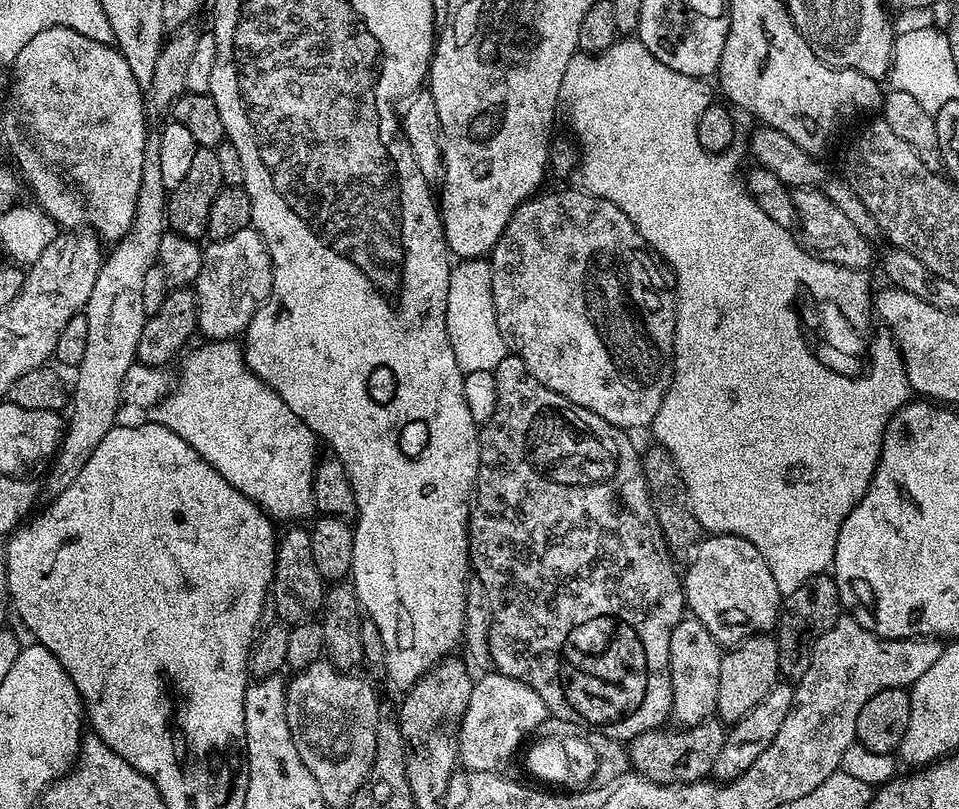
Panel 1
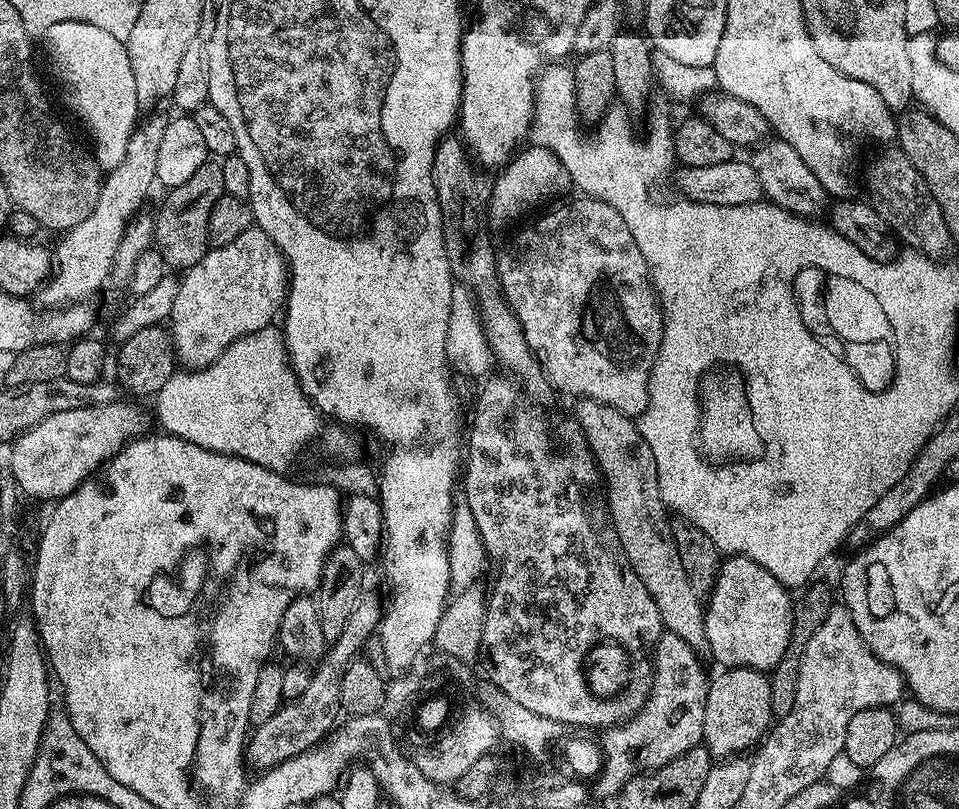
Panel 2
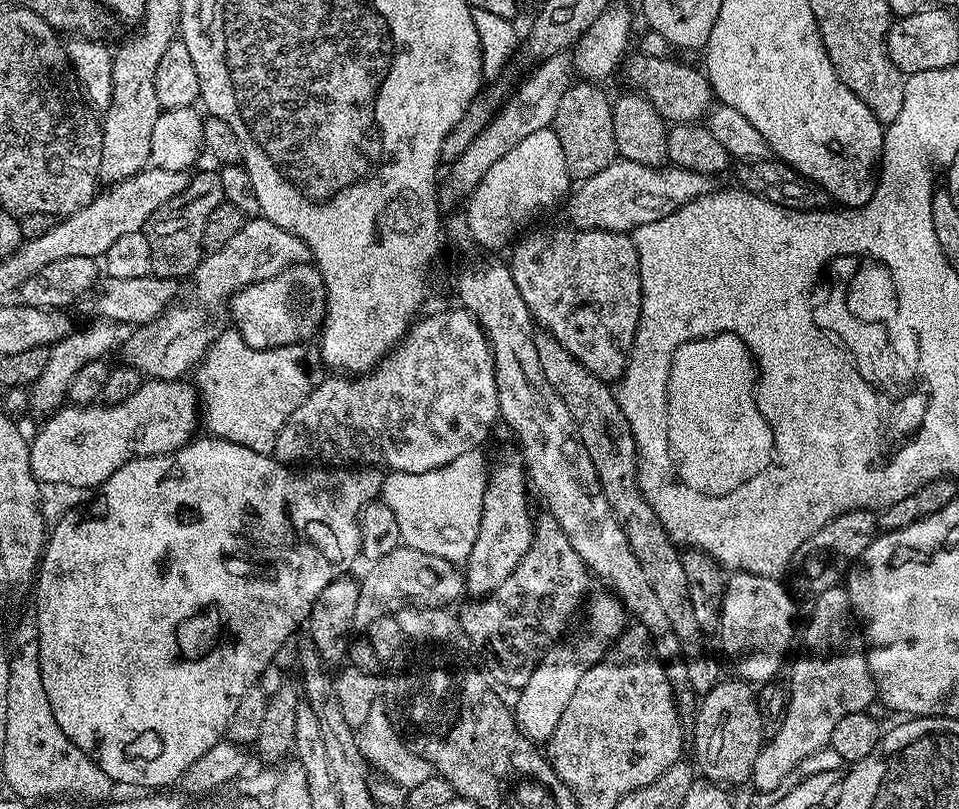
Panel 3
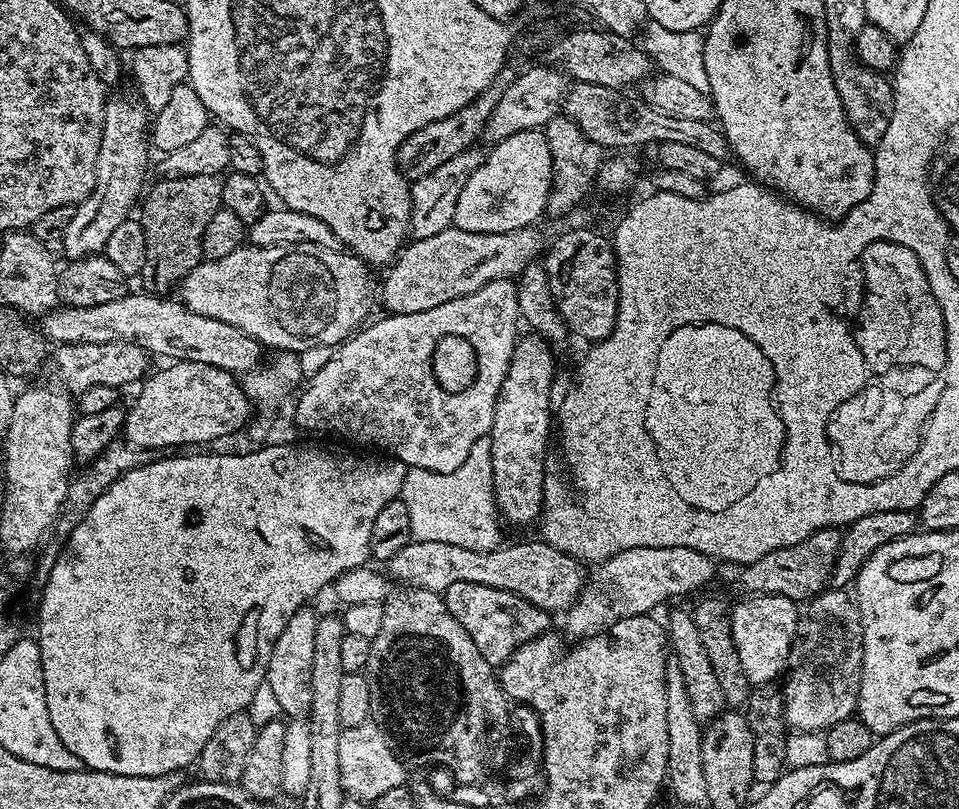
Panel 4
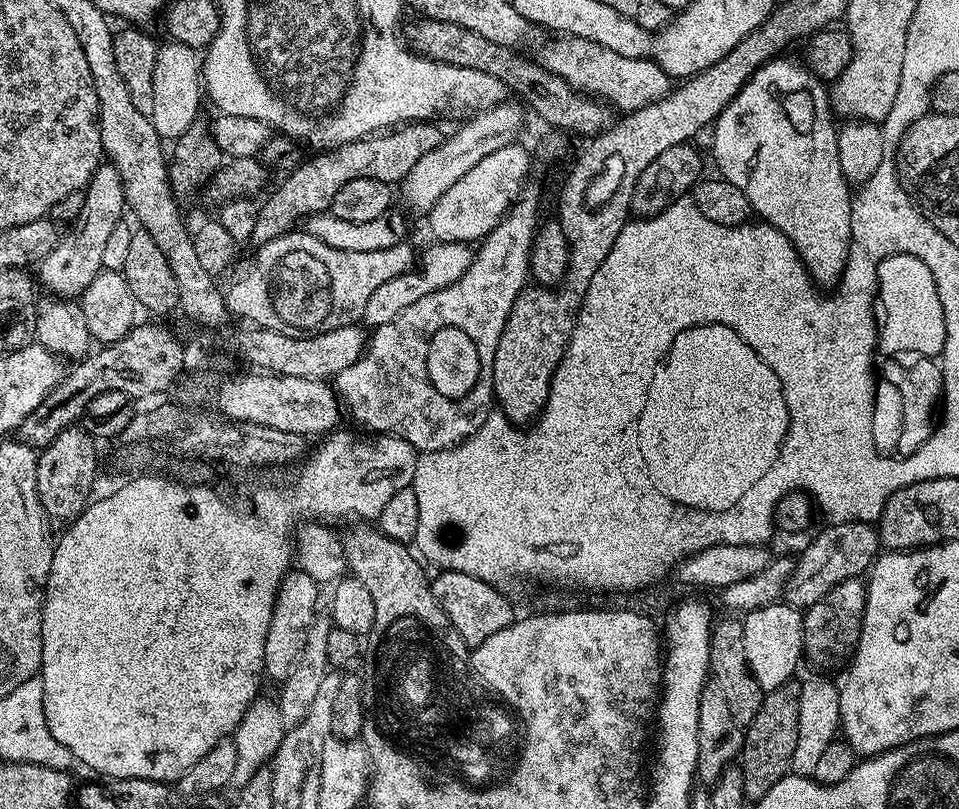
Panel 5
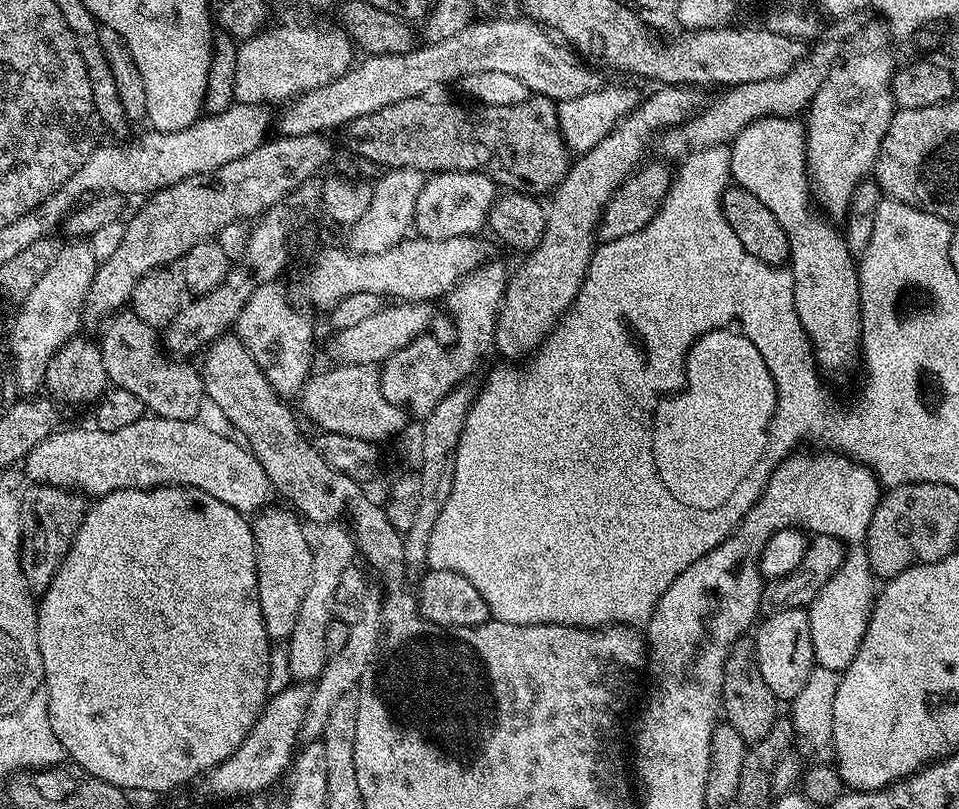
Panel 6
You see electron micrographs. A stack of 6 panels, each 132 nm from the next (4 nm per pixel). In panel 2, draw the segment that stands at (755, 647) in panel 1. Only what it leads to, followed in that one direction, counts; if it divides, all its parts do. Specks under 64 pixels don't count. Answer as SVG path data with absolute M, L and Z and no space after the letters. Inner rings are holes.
M724 668L711 677L706 694L706 718L702 718L703 747L713 758L736 758L747 748L753 749L773 727L774 717L770 706L770 682L768 676L753 668Z

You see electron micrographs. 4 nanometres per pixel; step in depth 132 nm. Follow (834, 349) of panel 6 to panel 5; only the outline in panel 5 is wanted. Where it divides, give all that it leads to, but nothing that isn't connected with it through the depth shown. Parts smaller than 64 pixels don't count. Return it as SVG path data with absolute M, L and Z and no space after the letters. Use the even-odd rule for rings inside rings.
M777 58L763 64L722 110L711 129L712 156L720 171L717 173L746 194L753 213L763 223L773 224L787 240L795 244L796 252L813 281L820 286L835 286L844 275L852 245L854 192L842 174L838 124L835 124L837 121L825 81L803 63L795 64L784 59Z

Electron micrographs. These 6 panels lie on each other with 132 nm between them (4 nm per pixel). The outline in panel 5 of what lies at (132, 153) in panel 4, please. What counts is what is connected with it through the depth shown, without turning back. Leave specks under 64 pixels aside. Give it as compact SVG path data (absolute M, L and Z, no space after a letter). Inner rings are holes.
M110 162L101 163L92 175L92 181L88 183L84 192L84 205L82 206L82 214L80 219L75 221L73 232L65 231L60 237L58 246L54 246L54 250L50 250L50 254L38 265L40 272L40 280L49 288L51 295L56 298L76 298L80 293L84 292L90 282L94 282L96 275L104 268L102 262L102 254L106 247L106 241L110 238L110 233L114 231L114 226L118 226L120 220L126 216L126 201L124 199L124 187L120 181L120 175L115 166Z

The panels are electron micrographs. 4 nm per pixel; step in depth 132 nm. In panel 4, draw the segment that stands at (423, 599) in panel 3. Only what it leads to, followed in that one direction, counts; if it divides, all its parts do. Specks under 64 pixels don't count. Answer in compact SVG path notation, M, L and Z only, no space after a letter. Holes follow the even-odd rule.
M542 538L535 539L524 540L521 544L505 543L490 552L466 550L466 546L450 546L450 542L413 540L387 561L386 568L392 571L391 579L401 580L399 583L404 586L443 594L454 582L474 582L478 586L518 594L518 598L538 606L543 612L564 614L585 589L586 572L584 576L576 557L550 546Z

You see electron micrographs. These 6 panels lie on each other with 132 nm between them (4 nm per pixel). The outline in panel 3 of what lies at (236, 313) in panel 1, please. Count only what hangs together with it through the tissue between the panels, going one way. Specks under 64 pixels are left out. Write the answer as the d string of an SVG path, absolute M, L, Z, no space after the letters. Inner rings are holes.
M263 218L245 219L242 230L222 246L222 250L210 252L200 261L190 277L192 297L185 304L173 303L161 316L149 324L133 327L128 337L123 337L123 363L137 368L141 377L154 380L178 380L188 375L204 359L204 353L215 342L221 331L220 323L226 320L226 305L232 295L241 288L269 280L286 270L305 255L304 241L294 234L274 226Z

